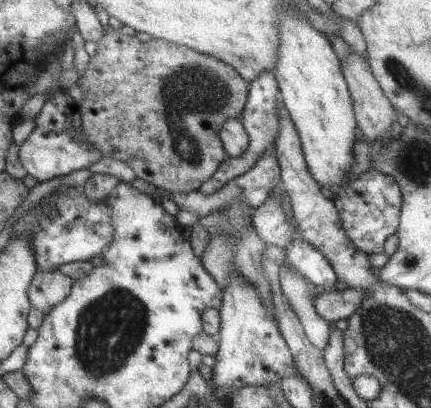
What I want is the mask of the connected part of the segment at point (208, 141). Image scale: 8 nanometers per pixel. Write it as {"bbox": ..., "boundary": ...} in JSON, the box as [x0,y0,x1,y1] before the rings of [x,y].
{"bbox":[77,28,247,193],"boundary":[[[112,28],[105,30],[95,44],[95,54],[89,58],[88,65],[80,73],[77,82],[82,93],[82,101],[79,106],[79,124],[88,140],[93,142],[95,148],[101,152],[101,156],[109,156],[126,162],[135,172],[136,177],[163,188],[169,193],[185,193],[186,191],[197,190],[200,184],[208,180],[210,175],[219,168],[219,164],[226,158],[225,150],[219,139],[219,130],[225,120],[236,118],[244,108],[247,99],[246,81],[240,78],[240,75],[231,66],[224,64],[216,57],[165,40],[151,38],[149,41],[141,42],[134,35],[128,35],[122,33],[120,29]]]}

